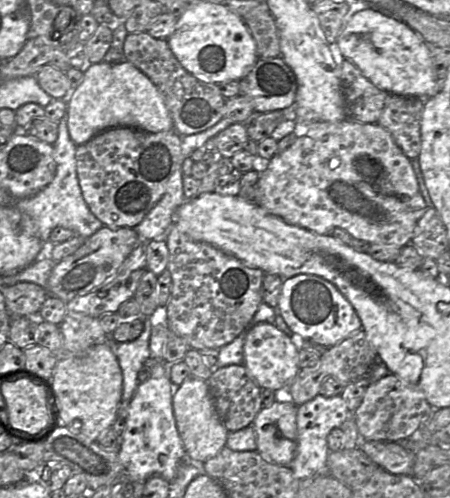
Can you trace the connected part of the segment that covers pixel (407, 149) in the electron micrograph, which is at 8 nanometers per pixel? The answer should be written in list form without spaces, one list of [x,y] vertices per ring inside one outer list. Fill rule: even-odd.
[[[389,94],[377,122],[390,132],[396,145],[410,160],[417,159],[421,151],[421,120],[423,110],[423,98]]]

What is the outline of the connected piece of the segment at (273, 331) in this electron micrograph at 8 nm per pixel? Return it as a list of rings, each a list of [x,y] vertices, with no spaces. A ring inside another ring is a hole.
[[[258,323],[245,330],[244,366],[261,389],[285,390],[299,370],[299,343],[296,337],[281,331],[275,324]]]

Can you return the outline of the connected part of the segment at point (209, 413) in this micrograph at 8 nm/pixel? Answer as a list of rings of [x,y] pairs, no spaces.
[[[189,376],[178,386],[172,403],[179,435],[192,461],[204,463],[226,446],[229,431],[215,410],[207,381]]]

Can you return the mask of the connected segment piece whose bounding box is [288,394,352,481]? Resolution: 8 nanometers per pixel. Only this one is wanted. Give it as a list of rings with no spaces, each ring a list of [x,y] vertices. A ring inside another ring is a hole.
[[[318,394],[310,401],[297,406],[297,450],[293,461],[288,465],[300,481],[321,472],[327,472],[327,459],[330,453],[327,444],[328,434],[341,427],[351,416],[351,412],[341,395],[326,397]]]

